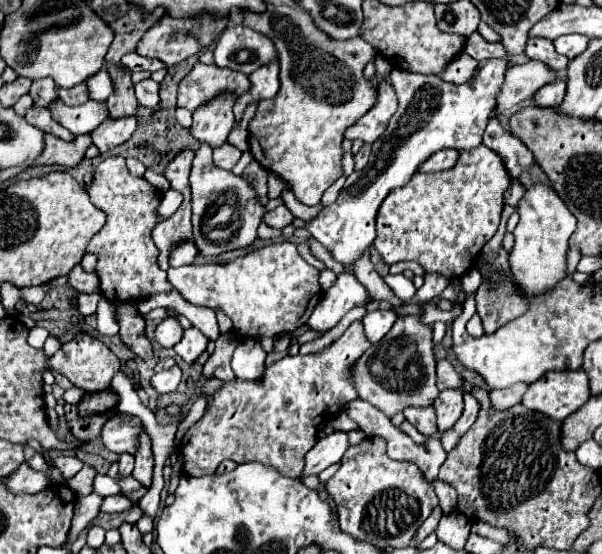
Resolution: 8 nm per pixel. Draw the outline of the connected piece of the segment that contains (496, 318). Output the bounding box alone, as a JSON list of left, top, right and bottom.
[475,277,529,333]

